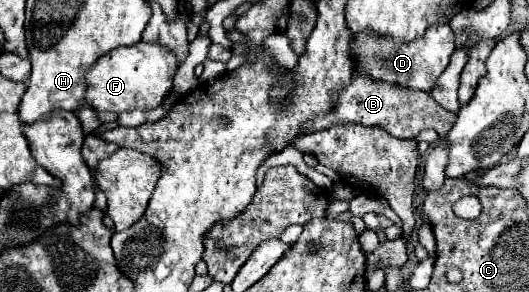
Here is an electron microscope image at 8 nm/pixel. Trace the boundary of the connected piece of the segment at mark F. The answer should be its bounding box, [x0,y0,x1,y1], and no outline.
[86,43,176,111]

